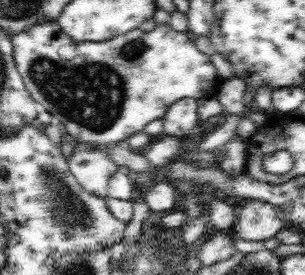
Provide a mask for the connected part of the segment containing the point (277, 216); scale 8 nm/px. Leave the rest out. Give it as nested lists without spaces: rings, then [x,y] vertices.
[[[248,200],[238,216],[234,226],[234,238],[240,240],[266,240],[274,238],[274,234],[286,228],[286,216],[278,206],[268,204],[264,200]]]

